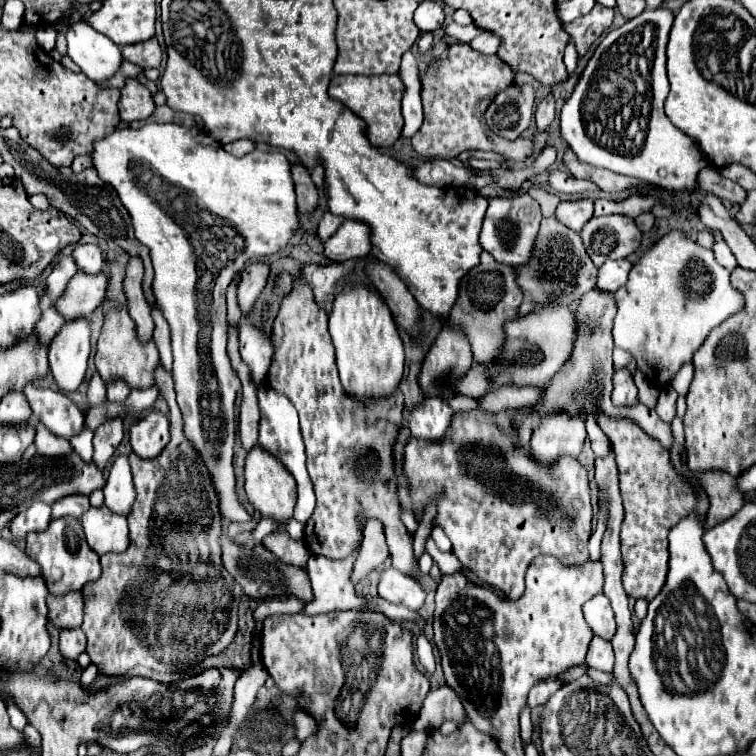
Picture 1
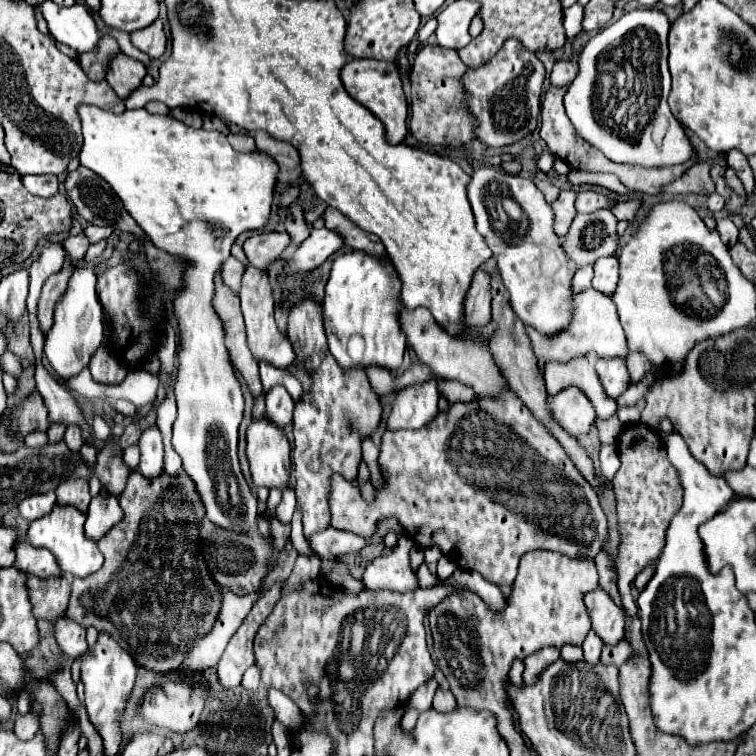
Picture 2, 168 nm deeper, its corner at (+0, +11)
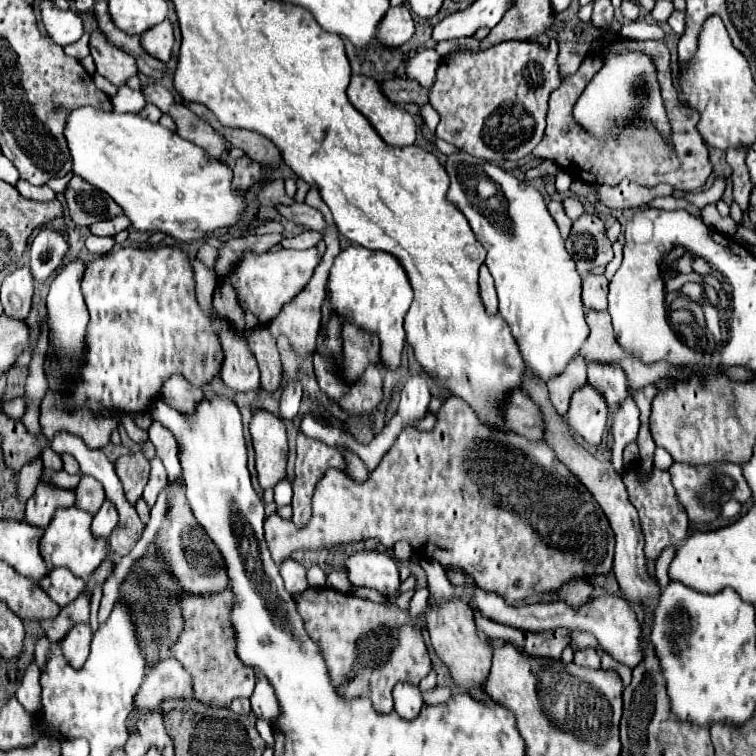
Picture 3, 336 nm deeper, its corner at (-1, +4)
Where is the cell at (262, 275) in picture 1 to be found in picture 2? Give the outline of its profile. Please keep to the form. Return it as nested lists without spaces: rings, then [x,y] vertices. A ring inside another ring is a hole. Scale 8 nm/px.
[[[263,232],[257,236],[251,236],[243,250],[253,266],[267,272],[269,266],[281,256],[281,252],[289,246],[289,234],[287,232]]]

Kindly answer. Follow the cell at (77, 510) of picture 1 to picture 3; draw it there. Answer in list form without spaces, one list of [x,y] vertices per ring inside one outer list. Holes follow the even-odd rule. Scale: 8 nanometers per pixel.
[[[82,475],[80,483],[74,491],[76,491],[76,507],[82,509],[82,511],[88,511],[92,515],[100,509],[100,505],[106,499],[104,491],[102,491],[102,485],[96,479],[86,477],[86,475]]]

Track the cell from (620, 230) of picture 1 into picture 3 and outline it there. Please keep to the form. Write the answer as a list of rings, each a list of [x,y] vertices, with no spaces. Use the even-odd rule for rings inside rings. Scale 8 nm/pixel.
[[[584,213],[574,221],[572,231],[566,239],[566,249],[568,253],[572,253],[580,275],[586,275],[594,267],[608,265],[614,257],[604,223],[590,213]]]

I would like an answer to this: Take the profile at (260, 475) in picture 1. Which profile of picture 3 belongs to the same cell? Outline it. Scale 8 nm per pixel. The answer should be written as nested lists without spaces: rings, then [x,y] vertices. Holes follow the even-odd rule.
[[[256,409],[250,421],[250,435],[256,451],[256,471],[262,489],[274,487],[286,477],[286,427],[276,415]]]

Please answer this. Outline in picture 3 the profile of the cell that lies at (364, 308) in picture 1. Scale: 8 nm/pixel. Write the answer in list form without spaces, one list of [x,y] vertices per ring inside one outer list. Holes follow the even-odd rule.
[[[350,245],[334,257],[334,263],[330,267],[328,287],[330,287],[330,303],[334,307],[334,315],[328,327],[320,329],[318,353],[324,355],[330,363],[338,363],[342,349],[342,341],[340,341],[342,321],[350,321],[364,331],[378,333],[382,343],[380,347],[382,365],[388,369],[396,369],[400,365],[400,355],[406,337],[402,321],[412,303],[412,287],[398,259],[384,251],[372,251],[362,245]]]

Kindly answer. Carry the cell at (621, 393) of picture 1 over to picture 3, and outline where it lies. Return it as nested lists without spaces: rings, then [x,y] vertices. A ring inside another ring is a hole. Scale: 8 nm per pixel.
[[[588,361],[588,383],[592,387],[596,387],[608,407],[610,413],[614,411],[614,407],[618,407],[626,395],[628,395],[628,385],[626,385],[626,375],[622,371],[622,367],[614,365],[614,363],[596,363],[596,361]]]

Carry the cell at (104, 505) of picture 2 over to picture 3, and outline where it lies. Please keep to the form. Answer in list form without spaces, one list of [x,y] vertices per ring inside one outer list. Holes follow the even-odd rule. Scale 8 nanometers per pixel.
[[[104,501],[100,511],[94,515],[92,533],[96,537],[108,537],[116,525],[118,525],[118,511],[110,501]]]

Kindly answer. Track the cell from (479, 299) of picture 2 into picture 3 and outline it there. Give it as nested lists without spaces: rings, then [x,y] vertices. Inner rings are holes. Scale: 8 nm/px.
[[[486,265],[480,267],[480,295],[482,295],[482,301],[484,301],[486,309],[490,313],[498,313],[496,289],[494,289],[494,281],[492,281],[492,275],[490,275],[490,271],[488,271]]]

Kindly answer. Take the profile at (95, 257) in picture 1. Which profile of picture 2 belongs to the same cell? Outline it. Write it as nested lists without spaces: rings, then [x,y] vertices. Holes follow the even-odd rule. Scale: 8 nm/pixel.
[[[87,226],[83,234],[87,236],[87,240],[89,240],[91,244],[97,244],[97,242],[101,242],[101,240],[109,238],[109,236],[111,236],[111,232],[113,232],[113,228],[101,228],[101,226]]]

